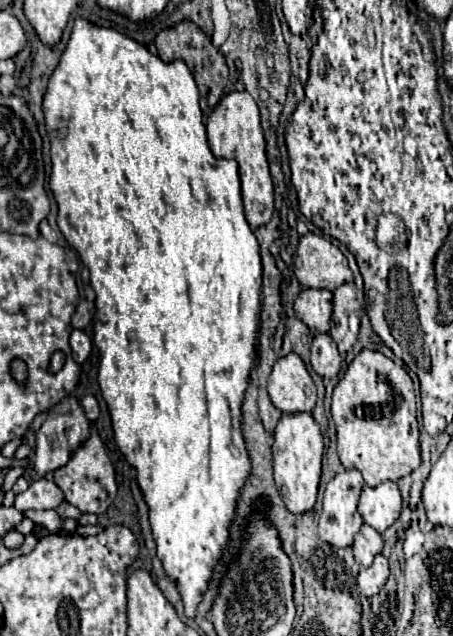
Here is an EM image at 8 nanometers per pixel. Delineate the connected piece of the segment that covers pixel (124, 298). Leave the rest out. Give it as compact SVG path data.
M76 18L70 42L48 82L44 116L52 144L50 190L58 204L58 226L66 242L80 254L80 260L90 270L90 284L96 292L98 314L94 316L94 344L102 356L98 384L112 416L114 442L126 462L136 468L136 482L148 506L148 520L164 572L174 580L182 596L184 614L188 618L196 618L198 604L212 584L214 568L230 542L230 526L236 518L240 488L252 472L252 462L242 436L242 400L252 374L252 364L258 358L258 334L262 324L262 262L258 240L244 218L238 164L234 160L218 160L212 156L206 128L202 124L202 110L198 106L198 88L184 62L164 64L138 42L112 28L92 26L84 18Z

